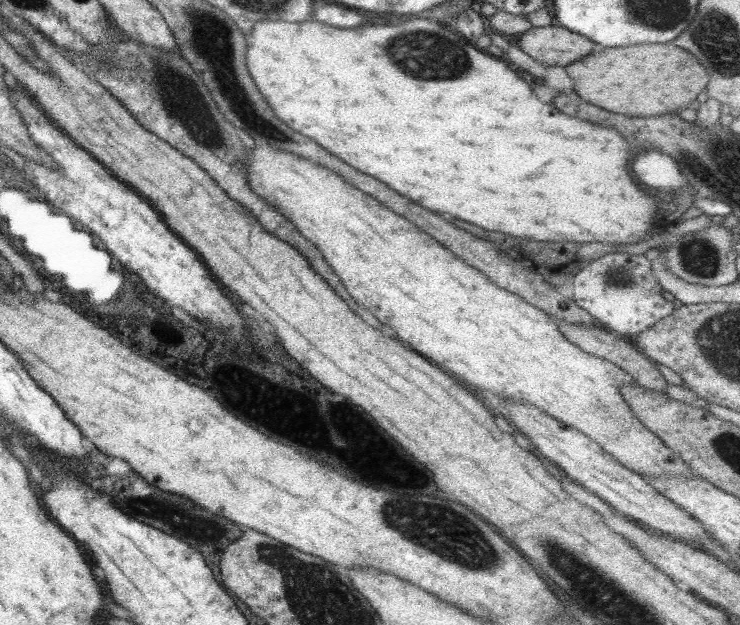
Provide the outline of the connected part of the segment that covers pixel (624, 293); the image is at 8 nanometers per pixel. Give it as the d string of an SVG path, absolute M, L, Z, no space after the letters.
M622 252L603 253L592 258L581 270L572 276L572 290L568 293L579 308L588 312L594 320L606 330L615 332L618 336L637 335L660 318L671 314L673 305L661 297L661 287L656 283L651 272L651 265L644 255L633 255Z

